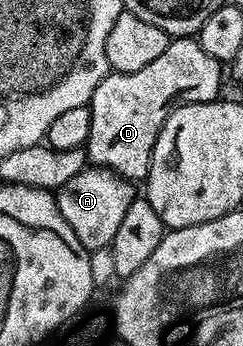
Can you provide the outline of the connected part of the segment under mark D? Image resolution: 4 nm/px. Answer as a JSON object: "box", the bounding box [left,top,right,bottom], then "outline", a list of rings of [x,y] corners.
{"box":[86,39,221,182],"outline":[[[169,39],[166,50],[133,72],[112,72],[94,90],[86,156],[95,167],[107,169],[129,182],[147,181],[154,142],[174,109],[217,99],[221,61],[202,50],[199,39]]]}

